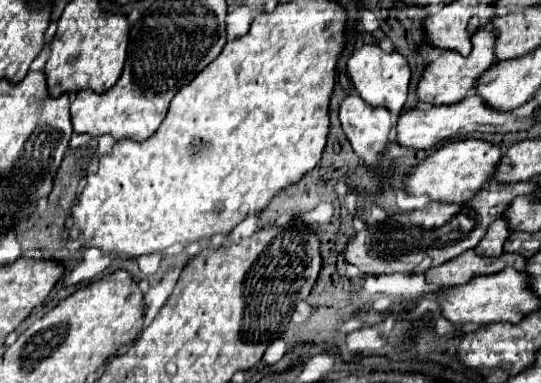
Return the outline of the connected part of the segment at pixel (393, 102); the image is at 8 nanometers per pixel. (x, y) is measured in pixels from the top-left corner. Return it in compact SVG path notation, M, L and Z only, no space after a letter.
M365 43L363 47L355 49L351 57L347 59L347 73L357 89L357 93L371 105L383 105L387 107L393 115L399 115L409 93L409 79L411 71L405 61L405 57L397 51L385 53L379 45L369 45Z

